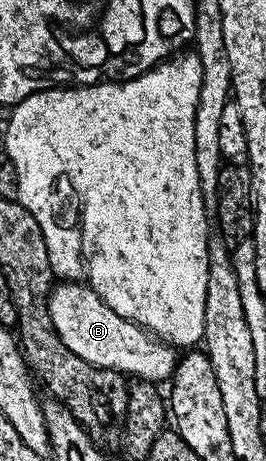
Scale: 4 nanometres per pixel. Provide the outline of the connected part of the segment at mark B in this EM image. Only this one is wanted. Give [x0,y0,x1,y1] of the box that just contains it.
[49,283,178,382]

